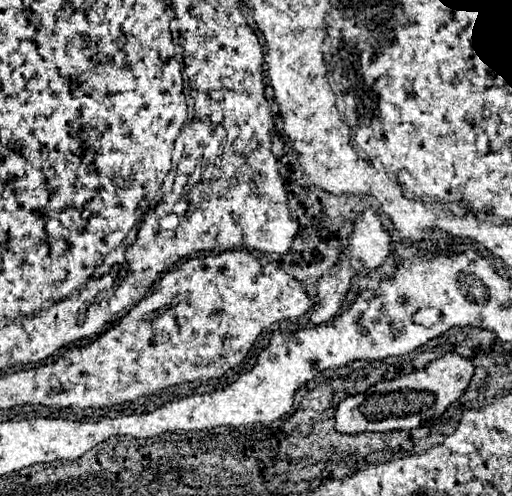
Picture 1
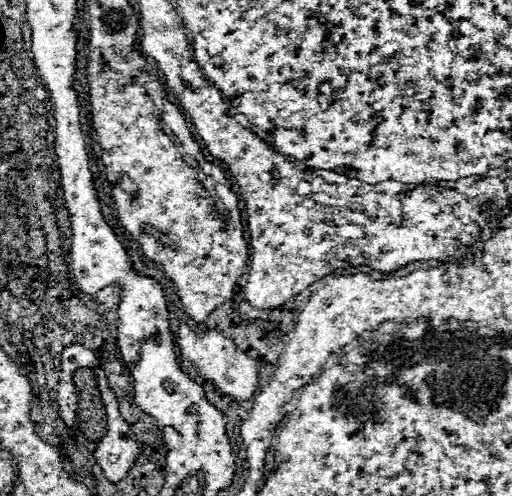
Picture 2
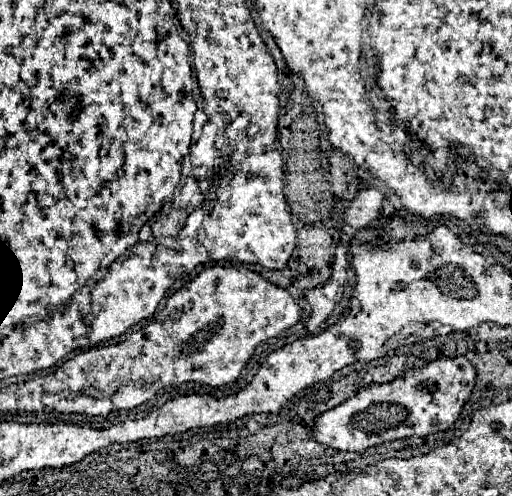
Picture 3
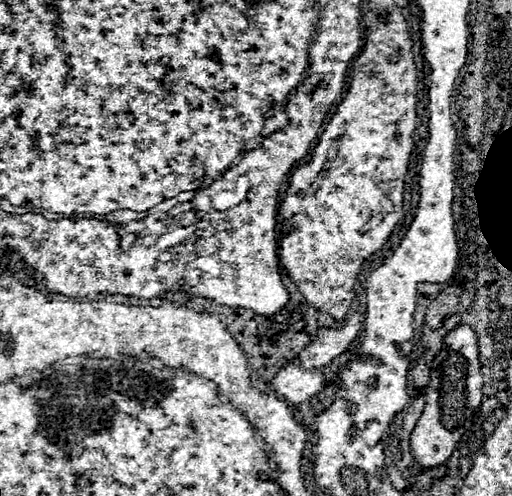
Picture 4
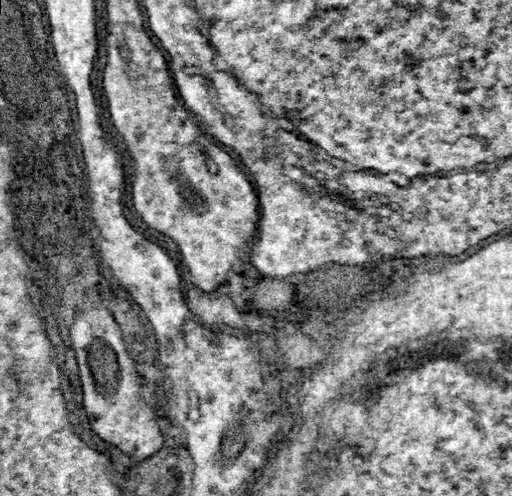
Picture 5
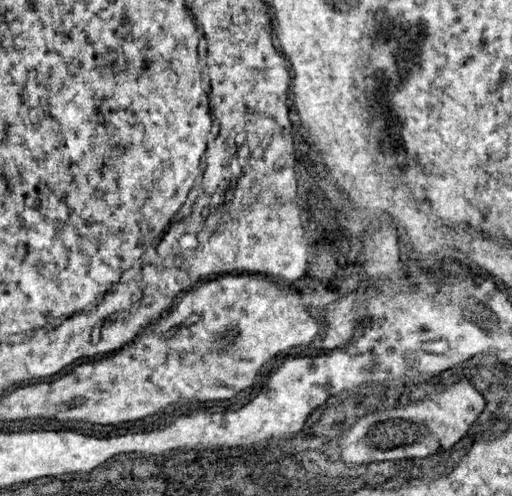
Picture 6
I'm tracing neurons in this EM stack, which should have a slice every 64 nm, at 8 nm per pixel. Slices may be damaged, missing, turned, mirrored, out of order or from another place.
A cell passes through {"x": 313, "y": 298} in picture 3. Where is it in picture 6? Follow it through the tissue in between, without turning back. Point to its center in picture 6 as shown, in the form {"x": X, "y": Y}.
{"x": 341, "y": 326}

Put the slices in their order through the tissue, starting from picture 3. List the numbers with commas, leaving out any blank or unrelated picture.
3, 5, 6, 1, 4, 2

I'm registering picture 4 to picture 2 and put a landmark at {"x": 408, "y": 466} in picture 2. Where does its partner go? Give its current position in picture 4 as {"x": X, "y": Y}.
{"x": 145, "y": 491}

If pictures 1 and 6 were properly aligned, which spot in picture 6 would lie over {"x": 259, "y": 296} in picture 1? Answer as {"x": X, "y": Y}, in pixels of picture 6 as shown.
{"x": 275, "y": 319}

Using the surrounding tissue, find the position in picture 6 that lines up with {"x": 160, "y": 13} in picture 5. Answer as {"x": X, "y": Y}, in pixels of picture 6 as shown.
{"x": 37, "y": 365}

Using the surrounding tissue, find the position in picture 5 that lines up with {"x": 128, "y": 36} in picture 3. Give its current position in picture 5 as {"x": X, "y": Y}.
{"x": 482, "y": 107}

